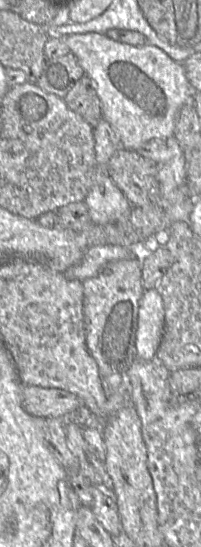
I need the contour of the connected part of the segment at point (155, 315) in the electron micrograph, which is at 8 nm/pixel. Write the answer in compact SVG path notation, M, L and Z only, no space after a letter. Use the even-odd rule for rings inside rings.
M156 288L146 290L139 300L136 332L137 358L143 361L156 359L164 335L165 311L163 299Z

